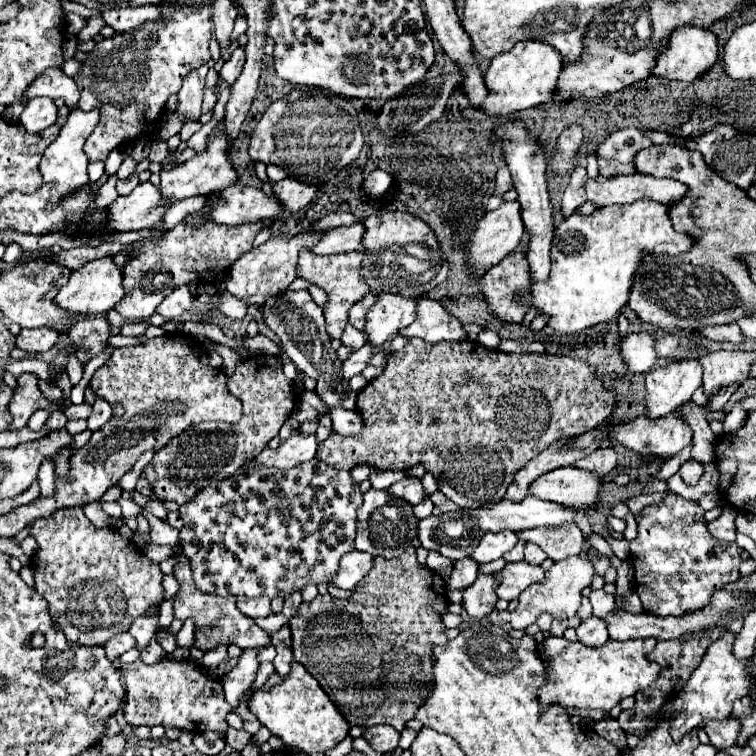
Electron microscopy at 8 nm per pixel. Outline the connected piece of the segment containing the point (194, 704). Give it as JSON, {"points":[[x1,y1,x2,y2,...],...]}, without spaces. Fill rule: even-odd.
{"points":[[164,658,156,664,144,664,142,660,136,660,132,664,122,664,120,672,122,672,124,686,126,686,124,718,126,718,128,724,132,724,132,726,160,724,164,728,178,728,178,730,186,730,186,732,192,732,192,734,212,730,212,732,218,732,218,734,224,736,228,732,226,716,230,712,234,712,242,718,244,730,248,734,258,732,260,722,256,720,256,716,252,716,248,702,252,698,252,692,256,688,260,688,274,674,274,666,272,664,260,664,252,688,240,698,240,704,236,708,228,706,228,702,224,700,224,690,222,690,220,680,208,676,208,672,202,666,198,666,194,660]]}

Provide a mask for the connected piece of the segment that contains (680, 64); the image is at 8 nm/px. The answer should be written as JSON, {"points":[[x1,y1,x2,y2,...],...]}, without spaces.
{"points":[[684,26,672,32,668,48,660,54,660,60,656,62,656,68,652,74,682,80,682,82,694,82,698,76,708,72,718,62,718,38,710,30,700,30,694,26]]}

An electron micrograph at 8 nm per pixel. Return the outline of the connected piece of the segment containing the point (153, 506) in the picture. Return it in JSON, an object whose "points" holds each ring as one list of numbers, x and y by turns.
{"points":[[150,500,146,508,148,508,156,518,164,520,164,518,166,518,166,510,177,511,180,506,175,502,154,502,154,500]]}

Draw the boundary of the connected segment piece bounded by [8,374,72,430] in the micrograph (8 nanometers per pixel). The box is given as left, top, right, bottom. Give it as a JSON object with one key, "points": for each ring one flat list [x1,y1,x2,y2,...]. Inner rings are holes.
{"points":[[20,374,18,376,18,388,14,392,12,404,8,406,12,416,14,416,14,424,10,430,24,428,28,418,36,410,48,410,48,412,62,410,64,412,70,406,72,406,72,402,68,398,62,398,56,402,46,400,46,396,42,392,38,392,38,376,36,374]]}

